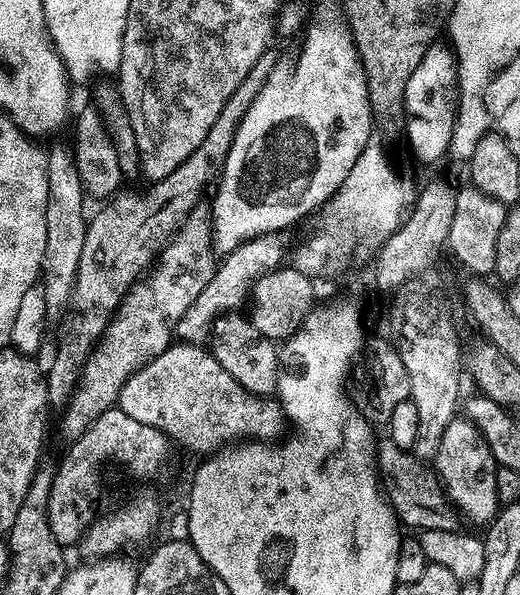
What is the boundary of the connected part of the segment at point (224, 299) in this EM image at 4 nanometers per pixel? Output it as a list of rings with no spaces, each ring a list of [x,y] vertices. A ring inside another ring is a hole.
[[[265,234],[263,238],[250,238],[247,242],[240,243],[236,250],[232,250],[217,265],[216,272],[210,284],[198,292],[198,300],[186,308],[186,316],[177,324],[174,331],[175,337],[184,344],[204,344],[209,341],[212,327],[216,319],[223,318],[225,314],[231,314],[241,309],[244,301],[249,301],[253,293],[253,286],[264,274],[277,269],[285,260],[284,246],[279,242],[276,234]]]

